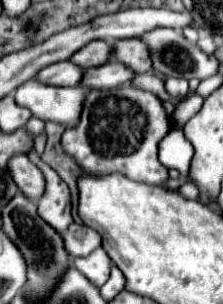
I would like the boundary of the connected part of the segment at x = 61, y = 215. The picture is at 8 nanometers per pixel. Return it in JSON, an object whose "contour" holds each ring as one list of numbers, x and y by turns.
{"contour":[[32,150,28,156,46,176,46,192,44,198,38,200,38,214,58,232,64,232,72,224,70,216,70,190,68,186,60,180,60,176,40,160,40,156]]}

